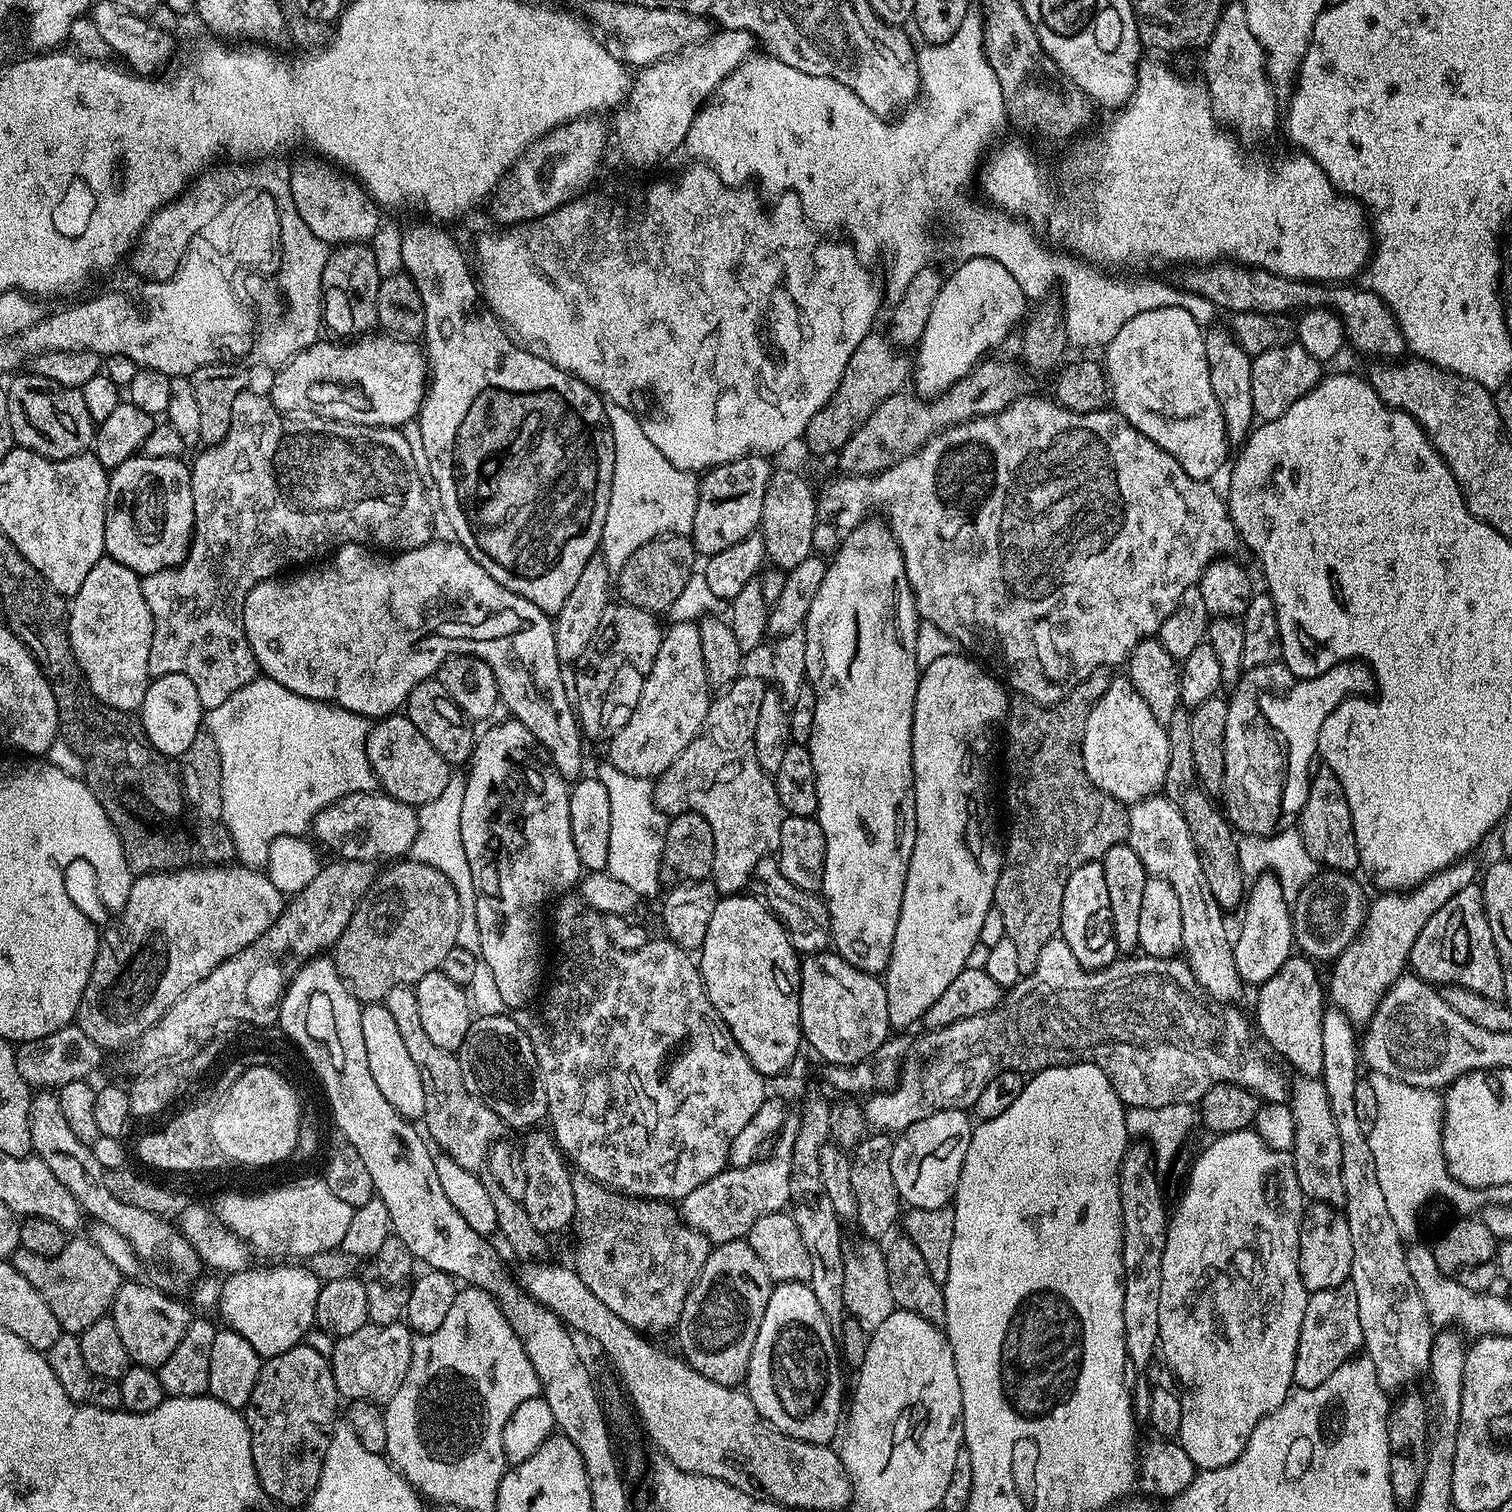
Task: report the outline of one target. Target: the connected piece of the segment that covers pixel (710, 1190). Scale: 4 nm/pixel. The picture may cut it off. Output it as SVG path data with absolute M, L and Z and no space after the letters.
M789 1114L784 1119L784 1125L782 1125L778 1135L775 1137L776 1149L773 1156L768 1160L753 1160L752 1164L745 1168L729 1166L714 1178L710 1178L710 1182L698 1186L698 1190L694 1190L689 1196L683 1197L683 1221L689 1227L701 1230L705 1235L714 1236L716 1234L720 1236L718 1238L721 1241L738 1240L747 1237L750 1226L754 1226L754 1222L758 1222L758 1218L762 1218L771 1212L785 1211L790 1204L790 1166L792 1165L794 1138L798 1138L799 1133L799 1115Z

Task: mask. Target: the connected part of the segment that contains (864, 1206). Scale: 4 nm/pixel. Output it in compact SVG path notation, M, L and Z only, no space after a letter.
M868 1134L851 1153L852 1169L850 1170L850 1186L852 1198L856 1202L854 1219L860 1223L865 1237L878 1240L887 1237L892 1227L897 1227L902 1216L902 1201L898 1194L898 1186L894 1186L894 1174L890 1170L890 1158L894 1140L888 1134Z

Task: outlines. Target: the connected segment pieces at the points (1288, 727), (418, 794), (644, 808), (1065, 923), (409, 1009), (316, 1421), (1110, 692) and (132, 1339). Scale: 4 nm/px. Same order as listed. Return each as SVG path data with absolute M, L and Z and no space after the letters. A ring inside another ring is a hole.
M1344 661L1335 664L1330 670L1314 679L1302 678L1295 681L1293 687L1284 693L1278 695L1272 692L1261 693L1259 706L1285 747L1287 776L1283 784L1280 808L1283 815L1295 817L1306 804L1312 773L1311 759L1314 760L1319 751L1318 734L1321 732L1325 715L1344 700L1371 693L1368 691L1371 688L1373 691L1375 684L1373 669L1365 661Z
M393 714L379 721L380 724L368 733L368 747L373 769L382 785L383 791L401 800L403 804L419 806L432 804L448 788L448 772L450 766L426 742L426 734L410 722L406 714ZM384 784L384 785L383 785Z
M610 763L601 764L594 775L610 794L610 858L606 871L618 878L618 882L626 882L637 897L652 896L662 888L660 859L664 849L666 817L652 801L653 785L648 780L622 774L622 770Z
M1103 863L1078 866L1066 882L1066 894L1062 894L1062 918L1059 935L1070 948L1070 954L1089 974L1100 968L1108 968L1118 959L1116 939L1112 933L1110 894L1106 890L1106 874Z
M415 987L395 988L382 1003L386 1006L386 1010L390 1010L390 1015L394 1018L399 1033L402 1034L406 1051L410 1053L410 1058L414 1058L414 1066L418 1066L422 1074L422 1090L426 1094L422 1124L428 1127L427 1135L430 1140L432 1135L431 1143L437 1149L440 1147L439 1151L443 1155L454 1158L458 1166L479 1173L485 1167L489 1149L494 1142L503 1137L500 1135L506 1132L504 1121L492 1113L492 1109L479 1095L474 1094L466 1079L464 1067L460 1065L459 1055L434 1046L434 1041L426 1035L418 1011Z
M301 1342L277 1356L267 1357L261 1363L254 1394L250 1394L250 1402L242 1410L242 1415L248 1423L254 1466L265 1497L273 1496L280 1504L300 1506L311 1496L320 1480L329 1439L338 1424L336 1400L340 1399L329 1357L311 1348L308 1342Z
M1117 675L1090 710L1082 742L1086 774L1094 786L1113 796L1125 806L1155 796L1164 787L1167 762L1170 760L1168 729L1150 714L1142 694L1134 690L1127 675Z
M136 1282L121 1283L110 1315L114 1326L118 1326L118 1335L126 1346L129 1361L141 1368L159 1370L162 1362L178 1350L178 1342L182 1342L186 1330L192 1325L194 1313L182 1301L171 1300L148 1284L132 1283Z

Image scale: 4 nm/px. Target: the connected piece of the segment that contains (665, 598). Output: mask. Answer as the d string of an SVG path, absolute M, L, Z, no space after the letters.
M669 532L663 536L656 536L650 542L638 546L634 554L622 566L618 574L620 580L619 599L626 604L632 604L653 614L667 613L669 606L682 594L686 582L697 571L696 560L698 553L687 535L679 532Z

